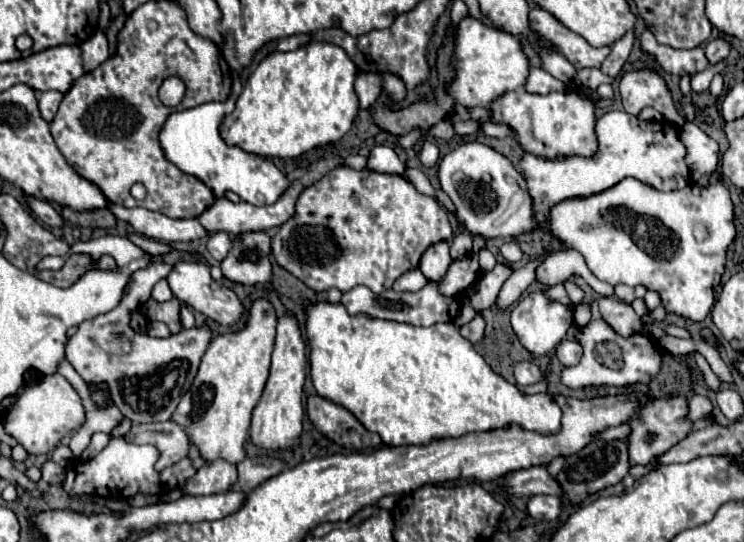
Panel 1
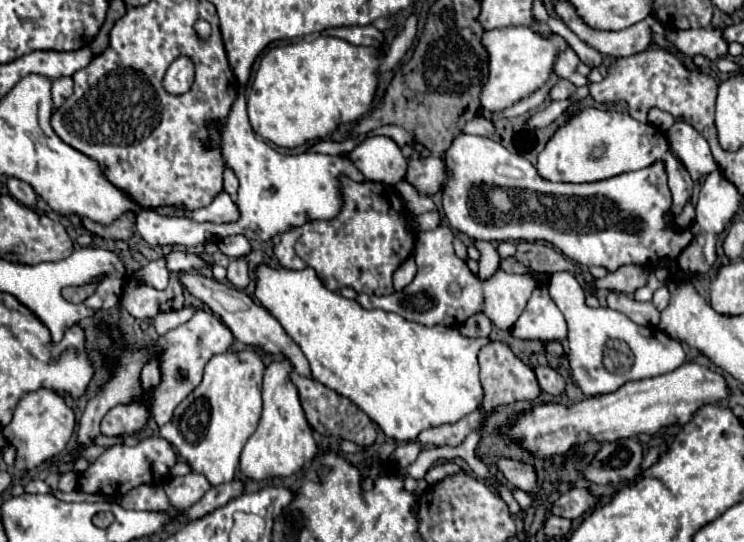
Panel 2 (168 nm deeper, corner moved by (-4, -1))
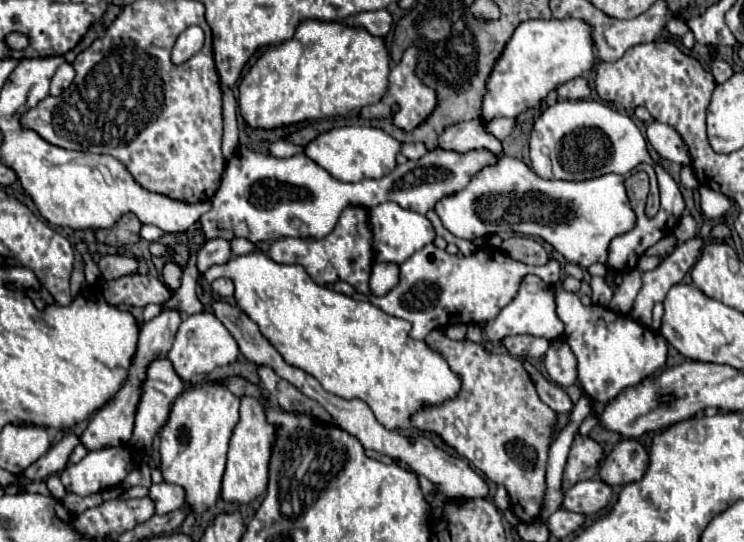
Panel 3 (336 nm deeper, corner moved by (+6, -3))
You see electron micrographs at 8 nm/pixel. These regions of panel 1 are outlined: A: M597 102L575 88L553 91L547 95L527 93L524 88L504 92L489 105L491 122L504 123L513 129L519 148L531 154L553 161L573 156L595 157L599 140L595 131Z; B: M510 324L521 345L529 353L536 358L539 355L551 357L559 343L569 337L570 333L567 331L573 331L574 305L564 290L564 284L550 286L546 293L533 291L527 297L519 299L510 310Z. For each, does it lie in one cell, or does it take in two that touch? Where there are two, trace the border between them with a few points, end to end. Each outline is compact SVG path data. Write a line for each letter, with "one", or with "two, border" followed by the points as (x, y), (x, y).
A: one
B: two, border (545, 294), (565, 303), (573, 310)

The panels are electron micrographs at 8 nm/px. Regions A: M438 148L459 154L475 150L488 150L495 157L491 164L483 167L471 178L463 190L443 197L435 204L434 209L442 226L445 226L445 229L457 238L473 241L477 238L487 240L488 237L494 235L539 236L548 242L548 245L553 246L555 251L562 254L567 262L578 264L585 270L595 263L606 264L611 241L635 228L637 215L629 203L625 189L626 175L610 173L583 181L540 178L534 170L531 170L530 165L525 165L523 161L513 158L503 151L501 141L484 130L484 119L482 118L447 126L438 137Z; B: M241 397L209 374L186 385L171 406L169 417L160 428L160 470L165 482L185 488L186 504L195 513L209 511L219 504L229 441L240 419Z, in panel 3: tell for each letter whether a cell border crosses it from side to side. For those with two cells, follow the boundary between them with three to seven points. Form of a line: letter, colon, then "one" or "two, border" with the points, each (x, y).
A: one
B: one

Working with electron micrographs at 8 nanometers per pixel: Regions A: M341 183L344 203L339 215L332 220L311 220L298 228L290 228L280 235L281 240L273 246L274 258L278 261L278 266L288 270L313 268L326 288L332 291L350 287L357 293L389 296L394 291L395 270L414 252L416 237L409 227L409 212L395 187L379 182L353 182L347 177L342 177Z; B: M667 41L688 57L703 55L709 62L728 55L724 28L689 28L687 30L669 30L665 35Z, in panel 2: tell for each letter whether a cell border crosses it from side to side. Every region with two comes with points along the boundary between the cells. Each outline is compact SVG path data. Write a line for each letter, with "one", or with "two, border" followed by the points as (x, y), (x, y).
A: one
B: one

